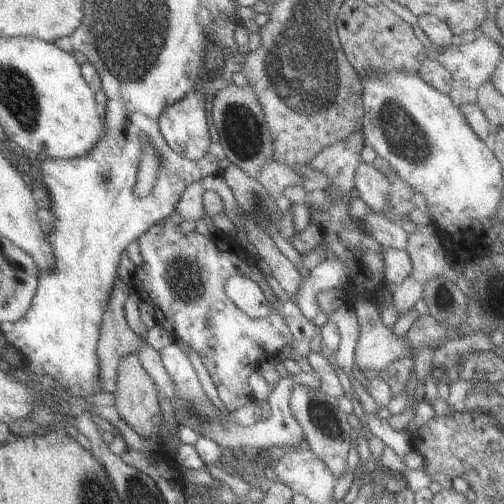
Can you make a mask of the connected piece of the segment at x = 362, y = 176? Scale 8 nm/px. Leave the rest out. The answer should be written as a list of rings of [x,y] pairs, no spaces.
[[[359,159],[359,164],[353,173],[353,184],[358,197],[365,202],[372,213],[381,214],[389,192],[390,179],[379,170],[375,170],[371,163],[365,164]]]

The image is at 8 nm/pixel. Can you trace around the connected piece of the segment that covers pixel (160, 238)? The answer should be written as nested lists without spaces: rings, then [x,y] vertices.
[[[173,211],[166,219],[151,224],[136,239],[143,265],[134,266],[130,290],[138,295],[139,300],[147,302],[153,308],[155,325],[161,326],[174,339],[181,338],[199,356],[213,381],[219,402],[229,412],[233,412],[252,400],[247,376],[267,358],[279,358],[279,350],[293,342],[291,333],[277,309],[261,312],[257,318],[249,317],[225,296],[224,286],[230,276],[243,274],[259,282],[263,279],[254,259],[246,253],[240,241],[221,235],[206,237],[196,231],[183,236],[181,232],[177,232],[177,226],[181,222],[183,220]]]

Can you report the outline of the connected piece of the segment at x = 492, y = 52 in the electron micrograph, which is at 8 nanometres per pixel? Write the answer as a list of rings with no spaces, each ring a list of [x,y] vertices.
[[[480,33],[471,36],[471,39],[460,45],[445,47],[440,53],[435,53],[435,58],[448,70],[451,76],[451,90],[447,96],[459,107],[461,104],[469,104],[477,98],[477,88],[483,82],[490,82],[493,70],[497,68],[501,57],[502,48]]]

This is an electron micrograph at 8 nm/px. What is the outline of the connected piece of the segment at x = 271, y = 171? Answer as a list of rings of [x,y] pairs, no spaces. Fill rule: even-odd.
[[[271,160],[260,167],[257,176],[254,176],[254,178],[259,182],[266,194],[276,198],[287,193],[285,191],[287,186],[295,184],[302,186],[303,184],[303,178],[300,174],[284,164],[277,164],[277,162]]]

